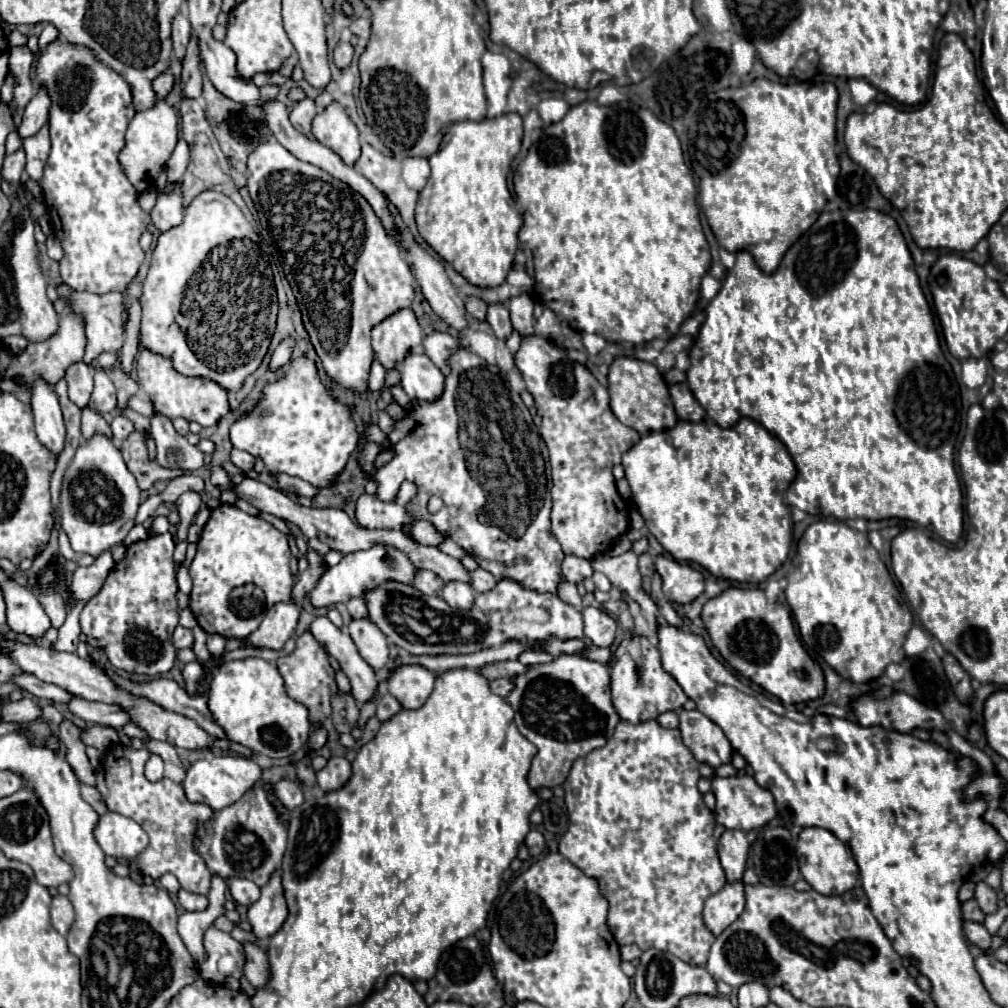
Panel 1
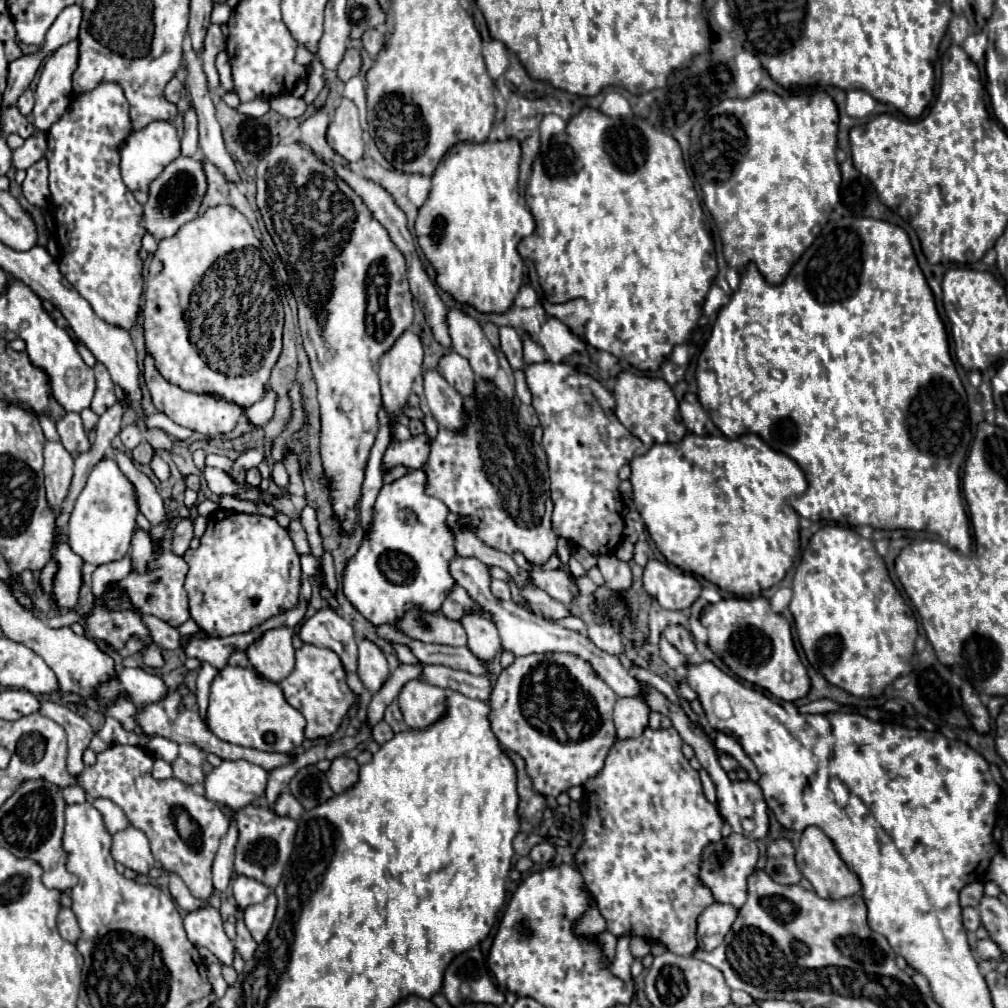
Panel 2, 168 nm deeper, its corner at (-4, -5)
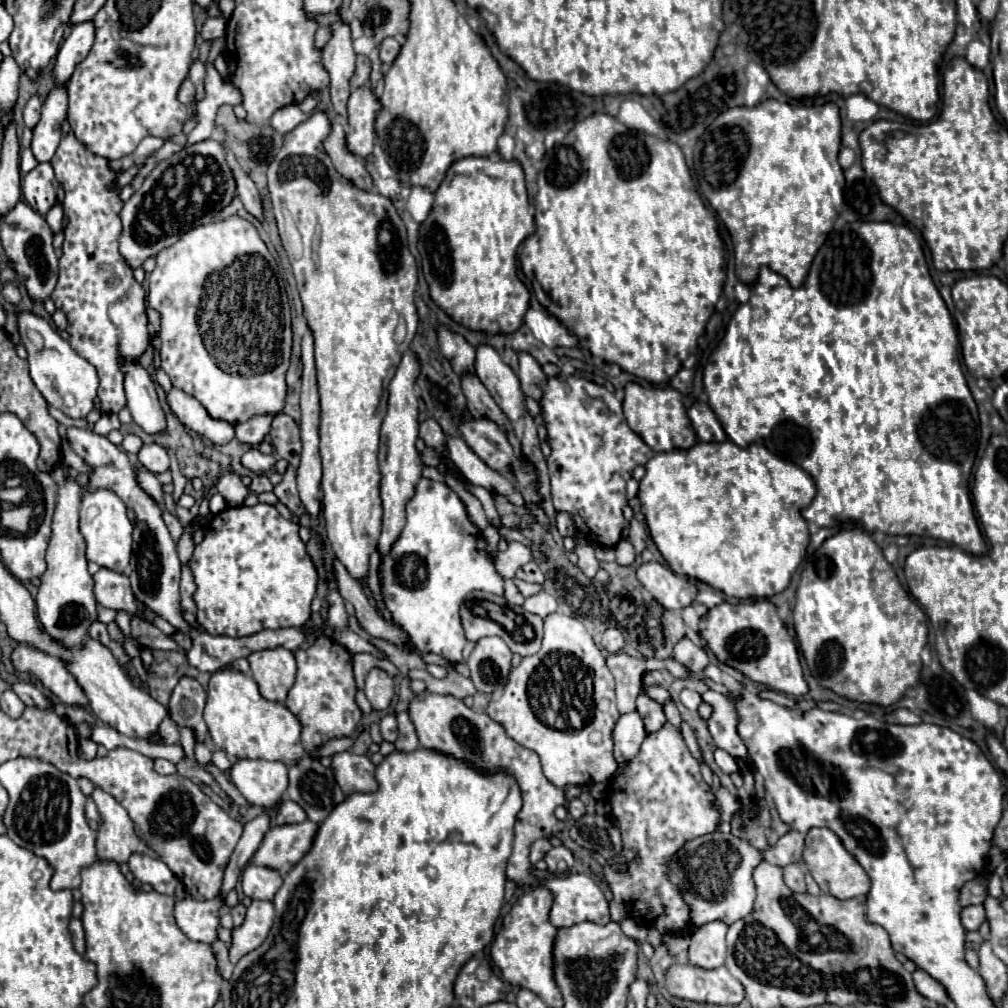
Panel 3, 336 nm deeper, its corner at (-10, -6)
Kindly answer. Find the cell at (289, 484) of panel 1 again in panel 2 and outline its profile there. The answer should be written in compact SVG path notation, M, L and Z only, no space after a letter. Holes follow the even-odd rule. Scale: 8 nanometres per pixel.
M278 461L278 463L274 463L274 471L272 471L272 479L276 481L276 485L280 485L282 489L288 485L288 473L286 473L286 469L284 469L284 465Z

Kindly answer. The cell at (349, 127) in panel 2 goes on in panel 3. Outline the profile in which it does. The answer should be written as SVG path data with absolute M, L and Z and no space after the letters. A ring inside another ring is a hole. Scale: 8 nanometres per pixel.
M358 88L348 100L348 130L346 148L356 156L370 156L374 144L374 118L380 110L380 102L374 98L370 88Z

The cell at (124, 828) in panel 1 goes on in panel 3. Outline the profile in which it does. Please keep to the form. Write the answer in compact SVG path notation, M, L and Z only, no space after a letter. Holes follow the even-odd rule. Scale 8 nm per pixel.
M134 854L130 856L128 866L130 872L142 884L152 884L154 890L158 890L160 894L168 894L168 896L174 894L174 888L178 886L178 878L162 860L154 860L148 854Z

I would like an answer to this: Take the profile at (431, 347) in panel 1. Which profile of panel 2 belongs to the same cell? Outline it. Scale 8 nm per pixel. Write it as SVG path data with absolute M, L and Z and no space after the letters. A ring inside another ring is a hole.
M452 351L446 357L442 357L440 373L460 395L464 395L464 397L472 395L476 377L474 377L474 371L472 371L470 363L462 355Z

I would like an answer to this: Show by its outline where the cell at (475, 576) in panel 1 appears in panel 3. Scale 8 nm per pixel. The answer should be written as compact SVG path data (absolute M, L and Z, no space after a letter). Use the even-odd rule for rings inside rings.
M504 580L504 598L508 600L508 604L522 604L524 596L520 594L520 590L514 586L512 580Z

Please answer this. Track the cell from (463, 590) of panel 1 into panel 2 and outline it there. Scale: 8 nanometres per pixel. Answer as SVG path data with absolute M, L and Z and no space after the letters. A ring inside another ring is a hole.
M466 615L462 619L462 625L468 635L468 649L482 663L488 663L496 653L502 651L496 625L490 619L484 619L482 615Z

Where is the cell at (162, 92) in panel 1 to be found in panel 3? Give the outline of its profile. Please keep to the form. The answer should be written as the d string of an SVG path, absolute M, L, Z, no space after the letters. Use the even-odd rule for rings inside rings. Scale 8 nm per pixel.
M186 78L186 80L182 82L180 92L178 92L178 100L180 100L182 104L186 104L186 106L194 104L194 86L192 86L190 78Z

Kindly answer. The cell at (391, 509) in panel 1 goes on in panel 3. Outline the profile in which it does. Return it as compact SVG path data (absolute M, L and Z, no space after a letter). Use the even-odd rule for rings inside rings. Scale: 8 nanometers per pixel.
M420 478L414 496L406 504L406 526L398 540L392 544L390 552L380 562L380 592L392 620L402 626L422 652L440 654L446 660L462 660L462 650L466 646L466 636L460 626L460 604L472 590L486 590L492 594L504 592L504 582L494 570L492 560L484 554L484 538L478 528L468 520L462 500L444 482L434 482Z

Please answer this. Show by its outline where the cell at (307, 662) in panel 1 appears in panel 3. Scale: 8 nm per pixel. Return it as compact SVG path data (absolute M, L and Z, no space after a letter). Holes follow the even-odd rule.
M320 636L306 650L296 650L298 674L292 690L286 698L286 708L302 724L302 744L306 752L314 752L320 744L332 738L344 738L356 732L356 726L362 718L362 712L354 700L356 682L352 674L352 656L350 652L334 642L332 638Z

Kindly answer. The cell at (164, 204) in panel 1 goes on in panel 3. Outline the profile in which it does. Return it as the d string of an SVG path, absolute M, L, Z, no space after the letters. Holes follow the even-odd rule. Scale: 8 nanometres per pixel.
M214 140L186 146L168 160L158 162L146 176L142 188L124 204L120 212L124 226L120 236L120 254L132 268L136 268L146 258L156 256L162 248L172 246L182 236L182 228L188 232L200 226L200 218L204 214L220 212L232 198L234 176L226 166L224 148Z

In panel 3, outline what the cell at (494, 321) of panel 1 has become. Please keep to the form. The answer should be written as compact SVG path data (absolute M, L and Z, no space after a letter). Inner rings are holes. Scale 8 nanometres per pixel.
M518 352L518 380L522 386L522 392L526 396L532 396L534 400L540 400L542 390L546 386L546 374L542 372L540 364L528 354L528 352Z

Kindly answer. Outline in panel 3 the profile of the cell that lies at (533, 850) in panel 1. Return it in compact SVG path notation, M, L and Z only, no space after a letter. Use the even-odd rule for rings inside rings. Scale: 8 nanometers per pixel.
M558 846L558 848L552 848L546 852L544 856L544 862L548 864L548 870L550 872L566 872L572 868L574 864L574 858L572 858L572 852L564 846Z

